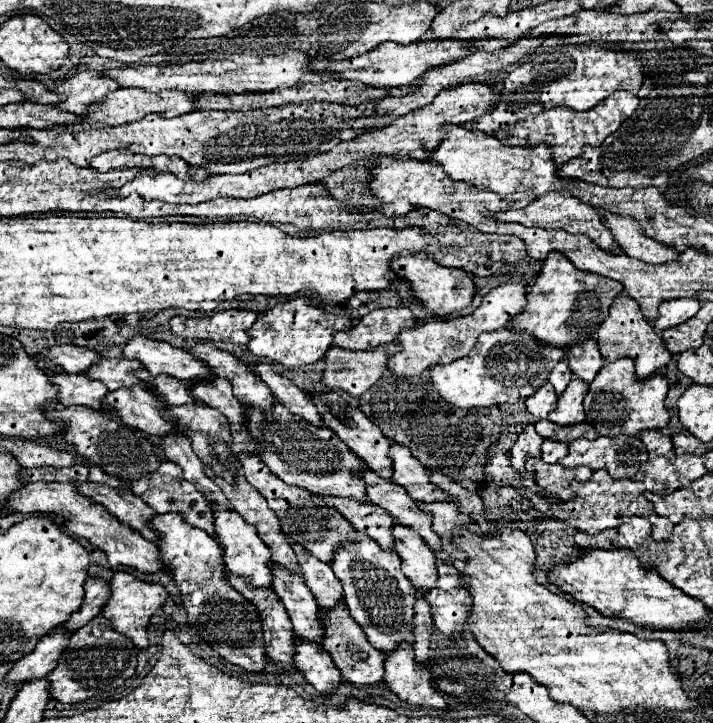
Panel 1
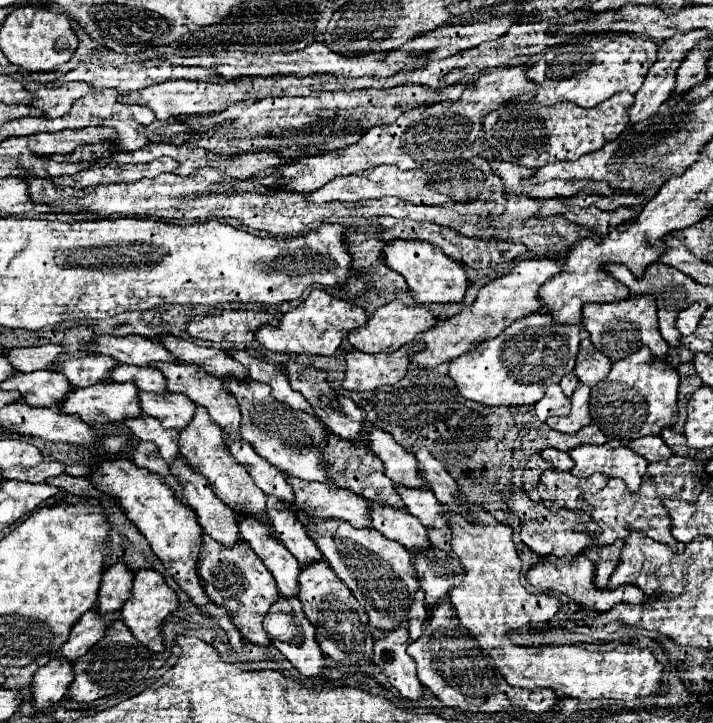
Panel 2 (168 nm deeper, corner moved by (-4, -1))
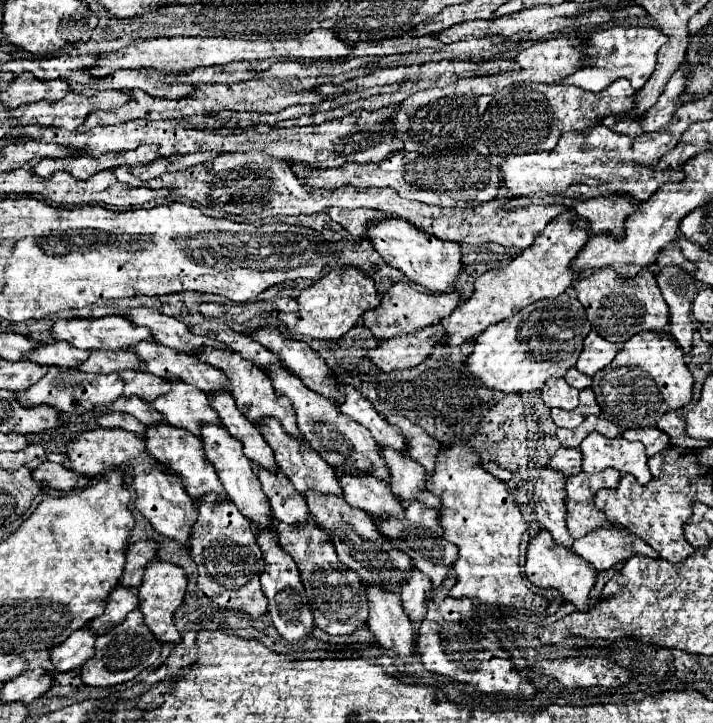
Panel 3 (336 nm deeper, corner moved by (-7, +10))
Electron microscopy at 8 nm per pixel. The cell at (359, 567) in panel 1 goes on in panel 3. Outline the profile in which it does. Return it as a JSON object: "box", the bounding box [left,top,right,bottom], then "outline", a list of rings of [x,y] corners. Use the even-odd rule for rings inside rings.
{"box":[305,489,413,589],"outline":[[[313,489],[305,493],[305,499],[307,499],[309,511],[311,511],[311,519],[319,527],[323,527],[331,533],[331,539],[335,543],[341,563],[345,563],[349,569],[353,569],[363,581],[379,581],[381,585],[387,585],[387,589],[401,589],[405,573],[409,573],[413,569],[411,559],[403,551],[391,549],[391,543],[379,533],[379,527],[369,513],[349,507],[343,501],[343,497],[339,497],[339,495],[337,497],[325,495],[325,493],[319,493]]]}

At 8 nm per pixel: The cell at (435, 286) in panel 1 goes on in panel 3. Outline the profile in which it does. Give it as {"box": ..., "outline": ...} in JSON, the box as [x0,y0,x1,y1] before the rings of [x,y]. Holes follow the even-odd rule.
{"box":[365,219,461,291],"outline":[[[377,219],[367,227],[365,237],[371,241],[375,251],[395,269],[401,269],[409,281],[427,287],[429,291],[445,291],[451,283],[457,281],[461,271],[461,249],[459,243],[439,241],[437,237],[427,237],[427,233],[419,233],[411,223],[403,219]]]}

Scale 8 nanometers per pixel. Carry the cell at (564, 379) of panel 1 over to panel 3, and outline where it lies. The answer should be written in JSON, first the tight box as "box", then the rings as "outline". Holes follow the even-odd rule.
{"box":[565,367,591,391],"outline":[[[575,367],[567,371],[567,375],[565,375],[565,381],[567,381],[571,387],[579,389],[579,391],[581,391],[581,389],[587,389],[587,387],[591,387],[591,377],[587,377],[587,375],[579,373]]]}

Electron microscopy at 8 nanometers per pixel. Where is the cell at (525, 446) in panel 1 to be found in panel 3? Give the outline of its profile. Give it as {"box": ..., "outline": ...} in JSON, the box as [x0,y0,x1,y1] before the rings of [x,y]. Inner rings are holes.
{"box":[535,469,573,549],"outline":[[[541,469],[541,479],[535,485],[535,513],[543,529],[547,529],[557,545],[571,549],[573,539],[569,537],[565,515],[567,515],[567,491],[565,479],[553,469]]]}

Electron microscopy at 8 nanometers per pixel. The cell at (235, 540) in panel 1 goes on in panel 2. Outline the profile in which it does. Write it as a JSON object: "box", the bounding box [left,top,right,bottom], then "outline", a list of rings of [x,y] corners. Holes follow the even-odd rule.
{"box":[170,460,242,548],"outline":[[[180,460],[180,464],[172,464],[170,468],[176,474],[176,478],[182,482],[184,486],[182,496],[188,500],[188,506],[196,510],[198,522],[204,528],[204,532],[216,542],[224,544],[226,548],[236,546],[242,540],[242,536],[232,508],[226,506],[212,492],[208,480],[200,472],[188,468],[184,460]]]}

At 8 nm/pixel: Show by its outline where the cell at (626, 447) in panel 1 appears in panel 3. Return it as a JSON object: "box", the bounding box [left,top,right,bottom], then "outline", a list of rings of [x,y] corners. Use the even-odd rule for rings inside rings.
{"box":[579,433,651,485],"outline":[[[591,433],[583,439],[579,451],[583,453],[585,473],[599,473],[613,467],[623,475],[633,475],[641,485],[651,481],[645,449],[637,441],[627,441],[623,437],[607,439],[601,433]]]}

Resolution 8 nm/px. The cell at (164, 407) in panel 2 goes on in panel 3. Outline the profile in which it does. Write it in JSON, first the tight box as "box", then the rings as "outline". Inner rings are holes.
{"box":[119,371,171,401],"outline":[[[121,371],[119,379],[123,379],[125,389],[123,395],[137,395],[143,401],[153,401],[155,397],[167,393],[171,389],[171,383],[167,379],[155,377],[147,371]]]}

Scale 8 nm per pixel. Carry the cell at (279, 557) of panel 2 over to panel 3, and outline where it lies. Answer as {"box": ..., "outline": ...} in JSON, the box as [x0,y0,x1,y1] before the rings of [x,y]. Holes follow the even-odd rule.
{"box":[201,425,271,527],"outline":[[[201,425],[201,441],[203,441],[203,449],[205,449],[205,459],[207,459],[207,463],[211,463],[215,467],[215,471],[219,475],[219,481],[221,481],[227,497],[235,503],[235,507],[255,527],[265,527],[269,523],[271,505],[269,505],[265,493],[261,491],[259,479],[255,477],[255,473],[251,469],[251,461],[243,455],[241,441],[237,441],[235,437],[231,437],[227,433],[227,429],[223,429],[223,425]]]}

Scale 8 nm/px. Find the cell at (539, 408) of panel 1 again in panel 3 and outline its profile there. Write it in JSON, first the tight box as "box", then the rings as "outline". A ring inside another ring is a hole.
{"box":[541,379,579,411],"outline":[[[565,379],[547,381],[547,385],[541,389],[541,397],[543,397],[545,405],[567,409],[567,411],[571,411],[579,405],[579,391],[573,389],[571,385],[567,385]]]}

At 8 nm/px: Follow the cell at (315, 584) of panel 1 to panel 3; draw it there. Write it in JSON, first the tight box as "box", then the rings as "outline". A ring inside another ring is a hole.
{"box":[253,463,309,525],"outline":[[[253,463],[253,471],[257,473],[263,493],[267,495],[271,509],[279,521],[285,521],[289,525],[303,525],[309,519],[309,509],[305,503],[305,497],[301,493],[295,493],[295,487],[281,469],[267,471],[261,465]]]}

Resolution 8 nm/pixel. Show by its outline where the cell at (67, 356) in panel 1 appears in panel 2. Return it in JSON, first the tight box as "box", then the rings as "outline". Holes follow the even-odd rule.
{"box":[6,344,64,372],"outline":[[[44,344],[36,348],[14,348],[6,350],[10,364],[18,372],[34,372],[34,370],[48,370],[54,362],[64,358],[64,348],[60,344]]]}

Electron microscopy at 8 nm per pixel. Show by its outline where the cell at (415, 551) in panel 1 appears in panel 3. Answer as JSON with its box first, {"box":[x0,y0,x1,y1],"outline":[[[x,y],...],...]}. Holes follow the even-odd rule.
{"box":[335,473,403,517],"outline":[[[335,473],[343,487],[343,497],[351,507],[363,509],[373,517],[403,515],[401,501],[391,495],[387,481],[381,481],[369,473]]]}

